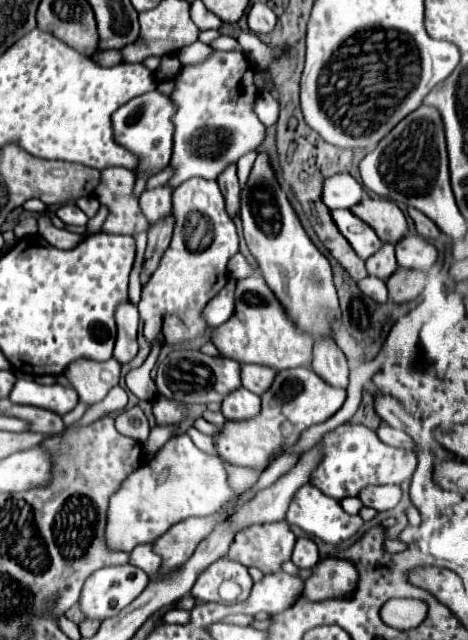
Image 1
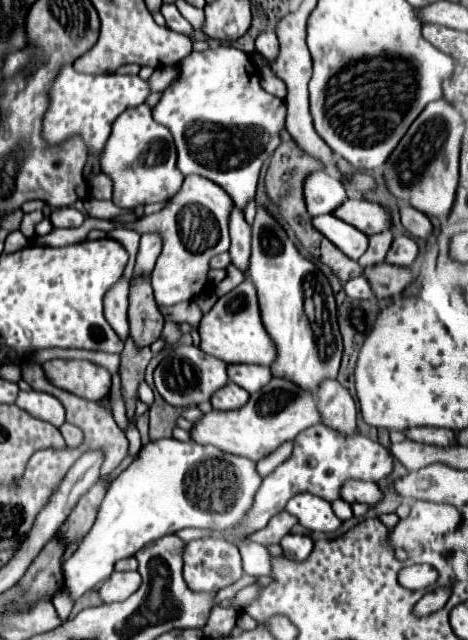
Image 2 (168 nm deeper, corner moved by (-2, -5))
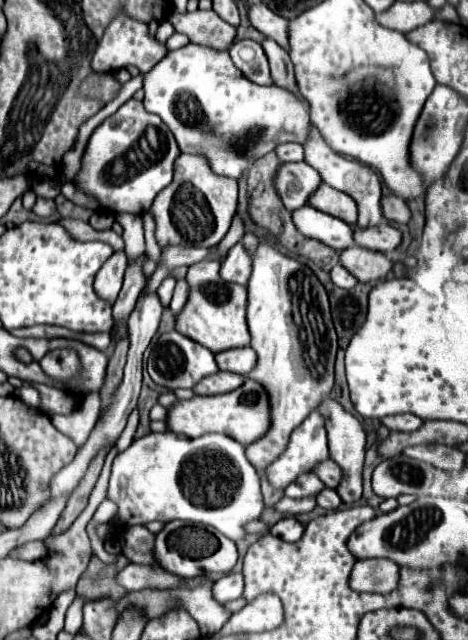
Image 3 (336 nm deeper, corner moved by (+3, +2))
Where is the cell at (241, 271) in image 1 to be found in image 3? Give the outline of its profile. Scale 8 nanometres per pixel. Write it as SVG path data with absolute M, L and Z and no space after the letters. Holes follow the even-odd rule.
M167 245L165 249L161 249L161 261L153 273L153 279L148 281L147 293L155 292L155 289L161 285L163 277L169 277L173 269L181 267L181 265L193 265L201 259L207 257L207 249L195 249L195 247L173 247Z

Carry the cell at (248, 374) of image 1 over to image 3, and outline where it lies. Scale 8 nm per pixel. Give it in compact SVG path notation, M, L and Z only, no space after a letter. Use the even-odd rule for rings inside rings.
M251 347L243 349L231 349L231 351L221 351L215 355L215 361L221 371L231 371L231 373L241 373L247 377L247 373L255 367L257 355Z

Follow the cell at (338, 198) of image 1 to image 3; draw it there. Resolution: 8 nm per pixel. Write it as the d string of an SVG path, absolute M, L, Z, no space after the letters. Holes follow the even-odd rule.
M305 161L283 163L275 173L275 191L289 211L303 207L319 183L319 173Z

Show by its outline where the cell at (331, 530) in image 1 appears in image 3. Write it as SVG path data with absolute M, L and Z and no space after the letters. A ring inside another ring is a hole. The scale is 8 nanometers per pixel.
M301 473L287 489L285 495L299 499L299 497L309 497L309 495L317 495L323 489L323 481L319 481L319 477L315 477L315 473Z

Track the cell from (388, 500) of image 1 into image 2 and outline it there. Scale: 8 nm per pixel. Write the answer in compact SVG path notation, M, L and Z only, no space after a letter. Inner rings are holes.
M356 480L356 482L344 486L342 500L350 502L350 504L362 502L362 504L368 504L368 506L376 506L376 504L380 504L384 500L384 494L382 494L382 490L376 484Z

